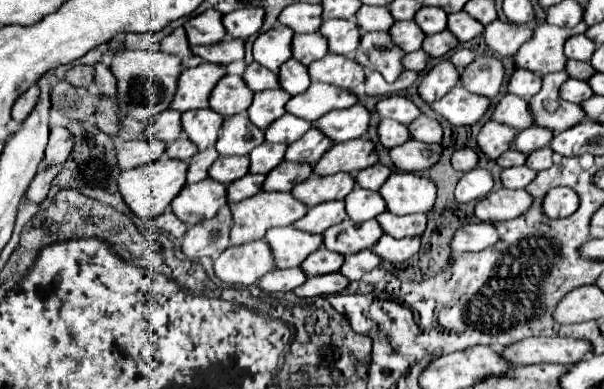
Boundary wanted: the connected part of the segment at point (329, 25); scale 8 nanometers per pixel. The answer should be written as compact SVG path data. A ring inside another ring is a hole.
M326 20L320 26L320 34L328 40L328 50L342 56L352 56L362 36L354 20Z

